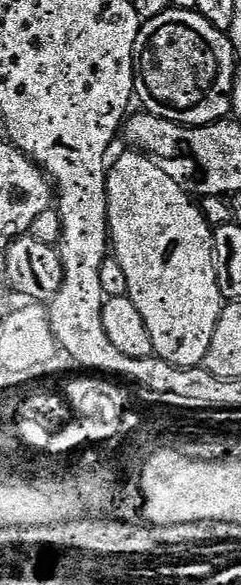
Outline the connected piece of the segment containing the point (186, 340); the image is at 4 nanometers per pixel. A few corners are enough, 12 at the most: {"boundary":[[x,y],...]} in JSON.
{"boundary":[[149,154],[106,175],[113,257],[155,355],[208,356],[215,227]]}

